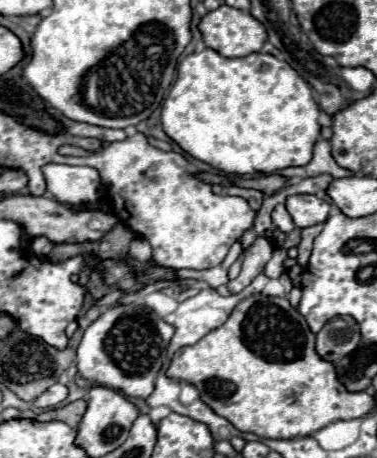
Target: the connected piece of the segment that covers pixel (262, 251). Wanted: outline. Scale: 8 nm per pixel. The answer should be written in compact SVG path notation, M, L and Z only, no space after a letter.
M258 237L254 241L254 245L246 251L246 257L244 257L244 265L242 265L242 271L240 275L228 283L228 289L232 293L238 293L242 291L266 265L266 261L272 257L272 251L274 251L274 245L272 241L264 239L264 237Z

